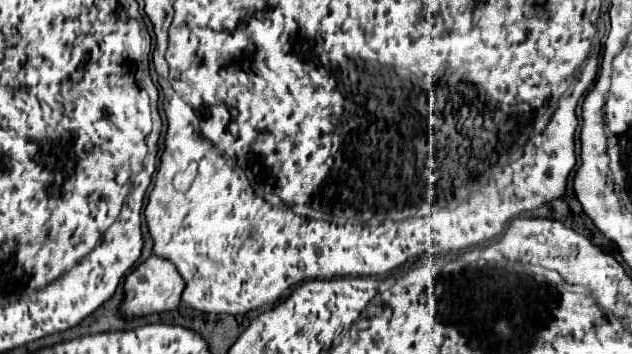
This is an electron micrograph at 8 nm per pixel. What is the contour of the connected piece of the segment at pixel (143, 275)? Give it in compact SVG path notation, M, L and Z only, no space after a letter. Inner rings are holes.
M153 254L125 278L125 300L121 312L125 316L145 316L145 314L157 314L165 310L175 310L181 302L183 288L185 282L183 278L179 278L177 268L169 260Z

